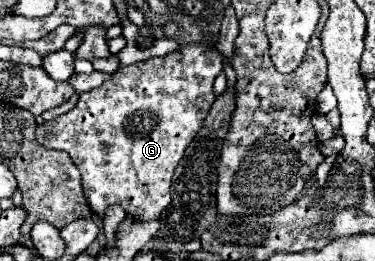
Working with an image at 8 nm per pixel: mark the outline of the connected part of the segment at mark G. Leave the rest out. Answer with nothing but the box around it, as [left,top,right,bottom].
[37,44,223,220]

